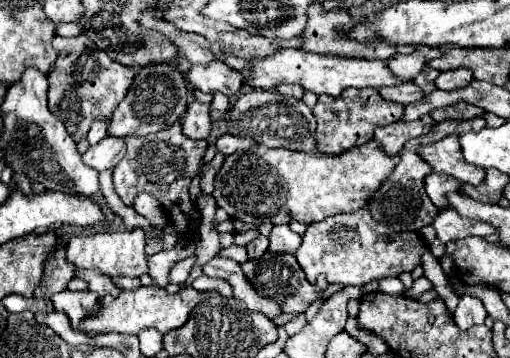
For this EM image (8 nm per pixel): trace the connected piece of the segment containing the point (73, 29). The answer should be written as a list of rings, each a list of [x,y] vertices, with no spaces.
[[[59,23],[56,26],[56,35],[62,37],[75,37],[83,33],[84,27],[78,25],[78,23]]]

